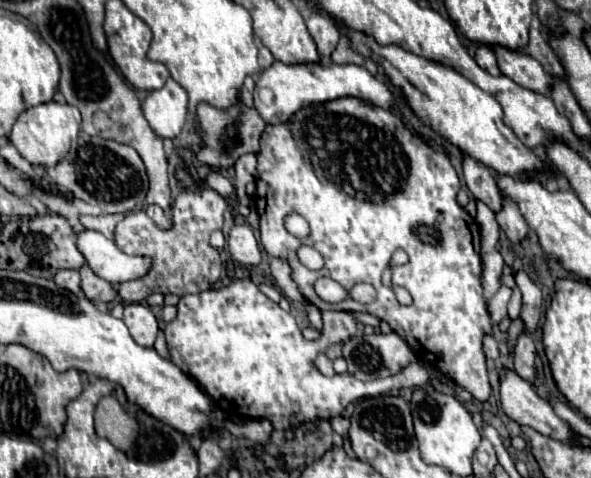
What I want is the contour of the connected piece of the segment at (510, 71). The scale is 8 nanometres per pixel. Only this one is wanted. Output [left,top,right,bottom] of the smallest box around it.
[492,46,550,94]

